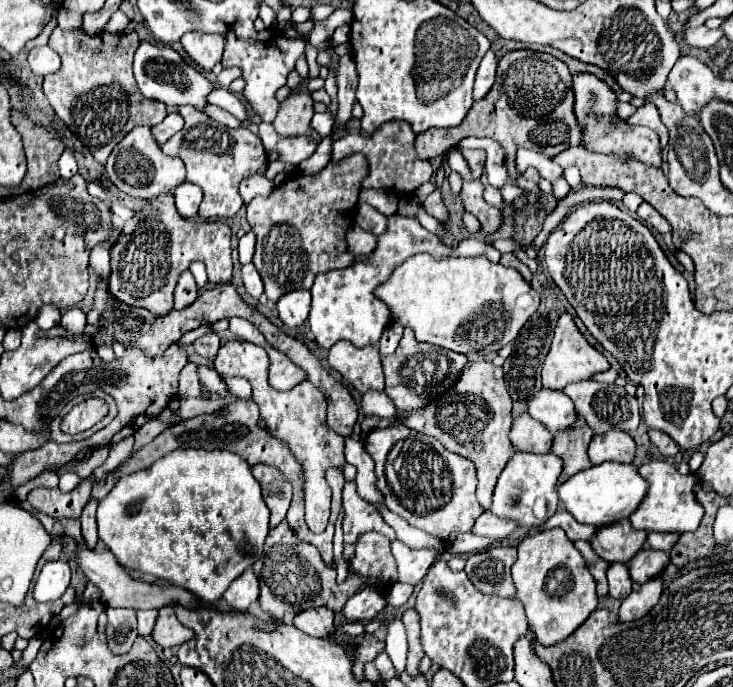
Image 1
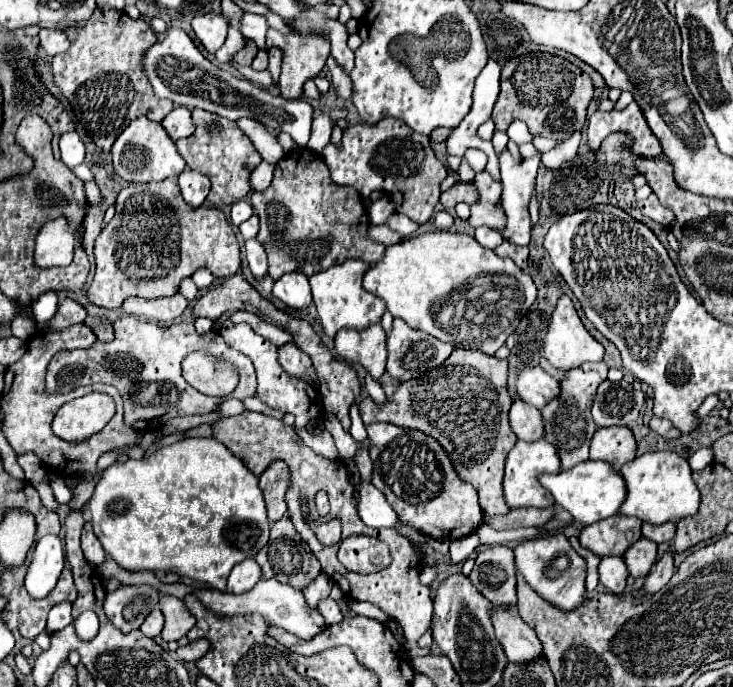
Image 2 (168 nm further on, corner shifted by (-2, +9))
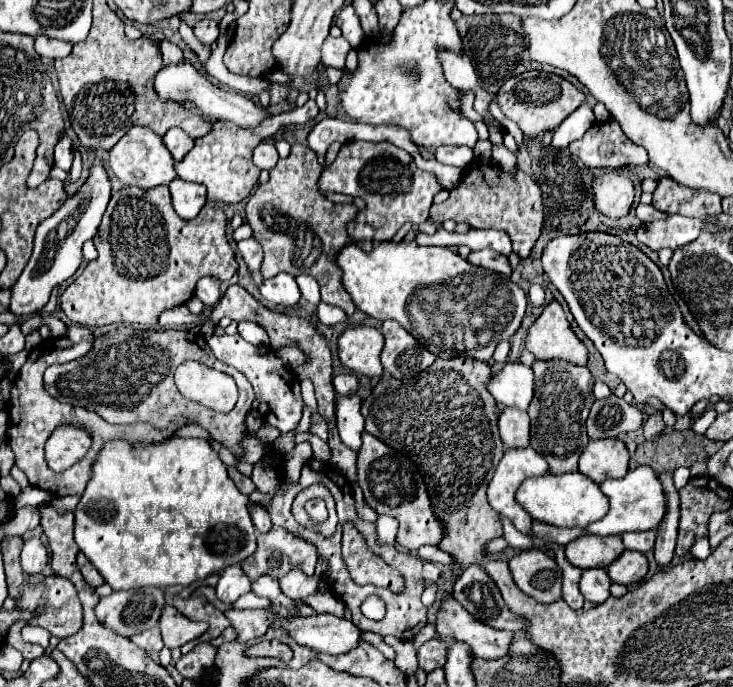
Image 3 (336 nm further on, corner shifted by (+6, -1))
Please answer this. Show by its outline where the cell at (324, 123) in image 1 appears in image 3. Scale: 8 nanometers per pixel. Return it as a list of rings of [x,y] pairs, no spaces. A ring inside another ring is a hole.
[[[182,62],[182,64],[172,64],[172,66],[164,66],[160,70],[160,74],[156,76],[156,92],[160,98],[164,100],[176,100],[176,102],[194,102],[194,106],[202,112],[202,116],[212,118],[212,120],[232,120],[244,128],[254,128],[254,124],[260,124],[260,120],[268,118],[268,114],[264,112],[262,106],[254,104],[250,98],[242,96],[242,94],[232,94],[224,88],[218,88],[214,84],[210,84],[202,74],[198,74],[190,62]]]

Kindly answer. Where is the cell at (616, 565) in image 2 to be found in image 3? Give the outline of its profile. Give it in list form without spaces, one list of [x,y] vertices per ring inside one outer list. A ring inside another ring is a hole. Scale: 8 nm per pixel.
[[[594,568],[594,570],[584,570],[580,578],[580,592],[588,602],[600,604],[610,596],[610,578],[604,568]]]

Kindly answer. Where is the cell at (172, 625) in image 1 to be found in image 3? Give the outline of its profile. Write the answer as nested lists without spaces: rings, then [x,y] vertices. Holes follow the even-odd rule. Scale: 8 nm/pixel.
[[[166,606],[160,618],[162,640],[168,648],[180,648],[190,640],[196,640],[208,630],[206,622],[192,622],[182,616],[174,606]]]

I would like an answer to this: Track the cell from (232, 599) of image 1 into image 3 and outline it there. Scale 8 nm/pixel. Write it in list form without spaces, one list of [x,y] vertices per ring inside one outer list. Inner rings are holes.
[[[228,566],[216,584],[218,600],[236,602],[246,592],[250,592],[250,580],[244,570],[240,566]]]

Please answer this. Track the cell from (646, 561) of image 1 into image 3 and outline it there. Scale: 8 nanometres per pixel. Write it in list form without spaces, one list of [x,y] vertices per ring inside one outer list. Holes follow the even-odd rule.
[[[624,550],[608,568],[606,568],[608,576],[612,582],[616,584],[636,584],[640,582],[646,572],[648,572],[648,560],[642,552],[632,552],[632,550]]]

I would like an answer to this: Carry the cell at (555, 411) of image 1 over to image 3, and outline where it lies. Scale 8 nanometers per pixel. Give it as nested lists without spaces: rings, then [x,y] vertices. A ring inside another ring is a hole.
[[[508,362],[498,374],[494,374],[486,382],[486,388],[498,404],[526,410],[534,392],[532,368],[520,362]]]

